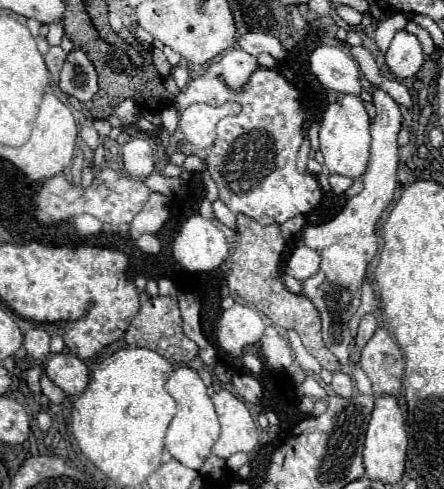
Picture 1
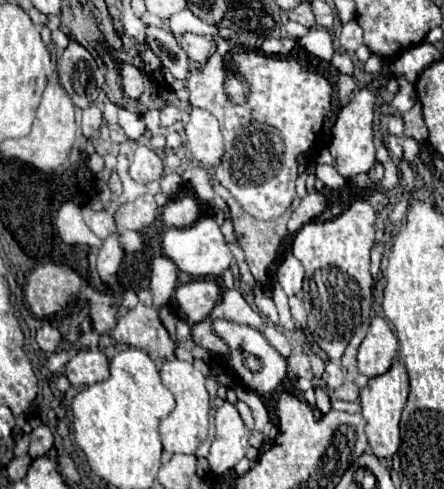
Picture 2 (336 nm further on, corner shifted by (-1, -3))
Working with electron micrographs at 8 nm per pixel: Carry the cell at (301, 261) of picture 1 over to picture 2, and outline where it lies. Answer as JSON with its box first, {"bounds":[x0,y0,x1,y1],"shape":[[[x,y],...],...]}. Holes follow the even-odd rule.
{"bounds":[276,255,304,297],"shape":[[[288,255],[288,257],[282,261],[282,265],[278,267],[276,277],[278,277],[278,281],[280,281],[284,293],[286,293],[288,297],[292,297],[292,295],[300,293],[300,289],[302,289],[304,267],[300,265],[300,261],[296,261],[294,255]]]}

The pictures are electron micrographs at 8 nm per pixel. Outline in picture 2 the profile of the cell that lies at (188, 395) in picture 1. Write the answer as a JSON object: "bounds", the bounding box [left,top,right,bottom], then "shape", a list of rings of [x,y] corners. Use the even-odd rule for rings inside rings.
{"bounds":[160,359,210,455],"shape":[[[168,359],[160,365],[160,377],[166,389],[170,389],[170,393],[176,397],[176,407],[174,411],[160,421],[160,439],[162,439],[162,447],[168,453],[188,453],[192,455],[196,451],[196,447],[206,439],[208,433],[208,409],[210,409],[210,401],[208,401],[208,391],[204,387],[206,377],[192,365],[180,359]]]}

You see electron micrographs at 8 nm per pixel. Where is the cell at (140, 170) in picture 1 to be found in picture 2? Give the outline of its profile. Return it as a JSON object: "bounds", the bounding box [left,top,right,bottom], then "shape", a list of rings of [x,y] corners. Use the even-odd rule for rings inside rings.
{"bounds":[130,145,162,183],"shape":[[[140,145],[130,163],[130,177],[138,183],[150,183],[162,177],[162,159],[154,149]]]}

